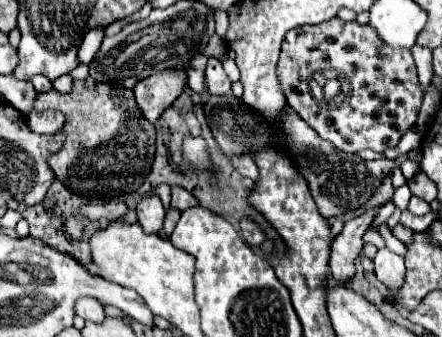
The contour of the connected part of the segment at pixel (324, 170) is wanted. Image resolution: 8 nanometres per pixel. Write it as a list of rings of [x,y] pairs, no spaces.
[[[232,94],[210,96],[204,110],[206,122],[226,156],[254,156],[264,148],[278,148],[282,154],[286,154],[292,160],[294,168],[308,182],[318,212],[326,220],[366,204],[372,192],[378,188],[382,176],[394,168],[394,162],[388,158],[366,162],[358,154],[338,152],[330,142],[324,142],[292,108],[286,108],[280,120],[272,122],[272,126],[264,120],[262,114],[258,114],[254,108],[248,108],[240,98]]]

